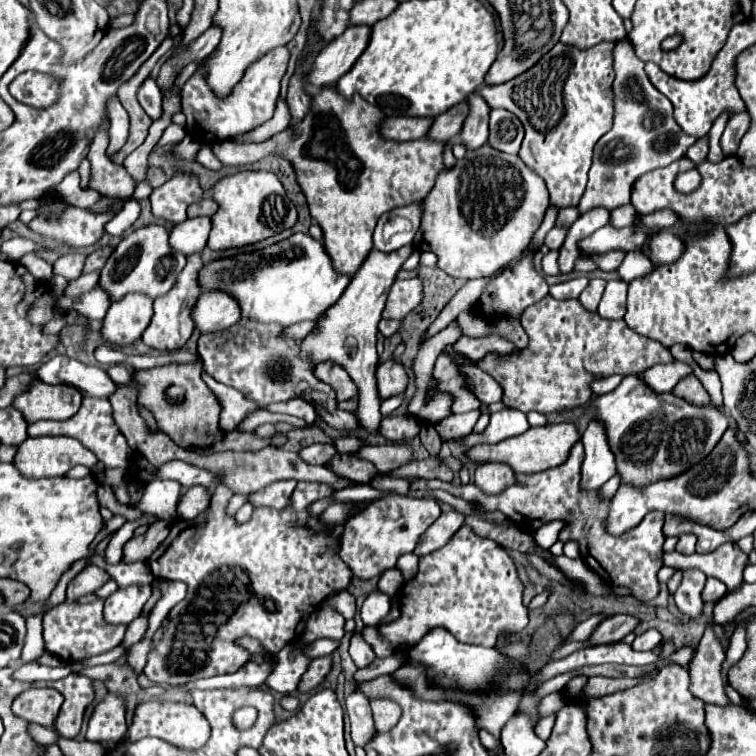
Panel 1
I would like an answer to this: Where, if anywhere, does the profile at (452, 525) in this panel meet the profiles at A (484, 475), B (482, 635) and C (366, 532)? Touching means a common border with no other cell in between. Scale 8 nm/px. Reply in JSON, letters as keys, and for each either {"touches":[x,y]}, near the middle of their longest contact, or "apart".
{"A":"apart","B":{"touches":[444,544]},"C":{"touches":[425,530]}}

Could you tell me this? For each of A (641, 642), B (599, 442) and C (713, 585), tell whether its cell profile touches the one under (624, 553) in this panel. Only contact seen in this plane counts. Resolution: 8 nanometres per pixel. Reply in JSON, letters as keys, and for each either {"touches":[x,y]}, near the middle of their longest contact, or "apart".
{"A":"apart","B":{"touches":[580,470]},"C":"apart"}

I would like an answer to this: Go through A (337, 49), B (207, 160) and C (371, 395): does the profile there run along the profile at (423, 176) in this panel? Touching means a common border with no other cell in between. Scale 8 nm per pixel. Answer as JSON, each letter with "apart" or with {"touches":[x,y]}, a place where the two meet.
{"A":{"touches":[327,85]},"B":{"touches":[215,155]},"C":{"touches":[363,261]}}

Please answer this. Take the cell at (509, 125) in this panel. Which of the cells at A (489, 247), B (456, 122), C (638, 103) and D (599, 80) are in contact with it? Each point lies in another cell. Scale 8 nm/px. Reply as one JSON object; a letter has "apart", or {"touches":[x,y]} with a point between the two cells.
{"A":{"touches":[501,150]},"B":"apart","C":"apart","D":{"touches":[517,118]}}

